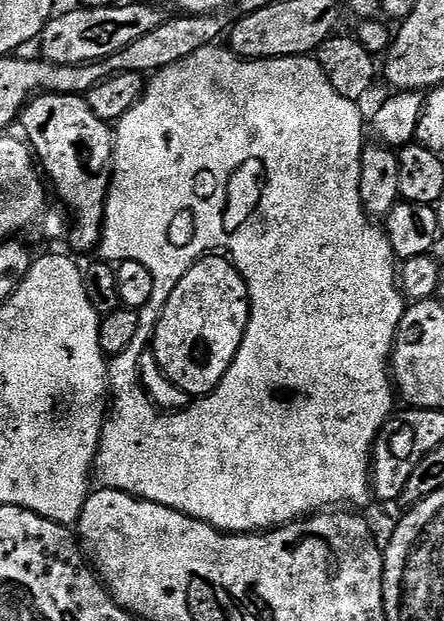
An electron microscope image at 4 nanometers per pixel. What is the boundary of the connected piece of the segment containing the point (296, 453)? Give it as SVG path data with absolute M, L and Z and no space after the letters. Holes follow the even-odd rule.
M220 46L202 48L201 50L197 50L197 54L189 54L189 58L185 58L173 66L162 68L160 72L154 73L154 75L146 81L143 95L139 97L139 101L135 103L133 110L126 112L113 128L115 133L115 163L111 173L111 188L107 192L107 205L105 206L105 214L103 215L103 238L99 242L97 252L98 255L103 255L100 257L107 262L122 262L124 260L128 260L129 262L141 262L141 266L145 266L145 270L149 270L149 274L153 274L155 281L153 282L153 298L149 298L149 302L141 309L142 320L140 322L140 329L137 330L136 337L133 338L132 344L124 349L121 355L121 361L123 361L123 376L111 374L107 377L107 387L110 396L109 411L106 420L103 422L103 433L99 439L99 452L95 456L93 472L97 477L98 483L102 485L102 487L121 490L125 494L137 497L138 500L148 500L154 504L172 508L181 514L192 516L206 524L212 524L219 532L226 532L228 534L254 534L256 532L265 532L273 528L281 528L284 524L294 524L296 520L302 520L324 510L334 509L336 506L363 504L367 499L372 499L373 489L370 485L371 453L375 447L375 440L379 437L379 431L387 425L388 420L391 419L393 413L396 411L395 400L397 404L397 389L393 383L393 373L389 367L389 361L391 358L391 350L395 347L395 333L399 331L399 323L401 322L401 318L405 311L405 297L399 287L397 257L395 251L391 249L391 243L389 242L387 233L380 225L379 228L375 225L378 223L367 215L366 210L363 209L363 203L361 202L361 162L359 159L363 157L363 149L365 147L365 139L363 140L365 116L363 120L363 112L359 109L360 105L349 98L341 98L341 94L337 94L333 90L329 78L325 78L325 74L321 70L318 59L312 58L310 55L286 56L285 58L277 58L276 60L244 60L236 56L235 53L231 51L230 47L219 47ZM218 252L226 254L229 257L231 263L235 265L235 269L243 276L243 280L247 284L247 289L249 290L249 298L251 299L251 320L247 324L245 351L242 353L241 358L235 361L228 376L215 387L215 391L212 395L196 399L194 403L184 408L182 412L161 414L160 409L156 408L155 403L151 401L151 395L143 389L143 380L139 377L139 360L149 350L149 341L155 335L155 327L159 321L159 316L163 313L165 302L169 302L169 294L173 294L177 282L181 282L183 275L195 265L196 260L200 260L200 258L208 254L215 254Z

